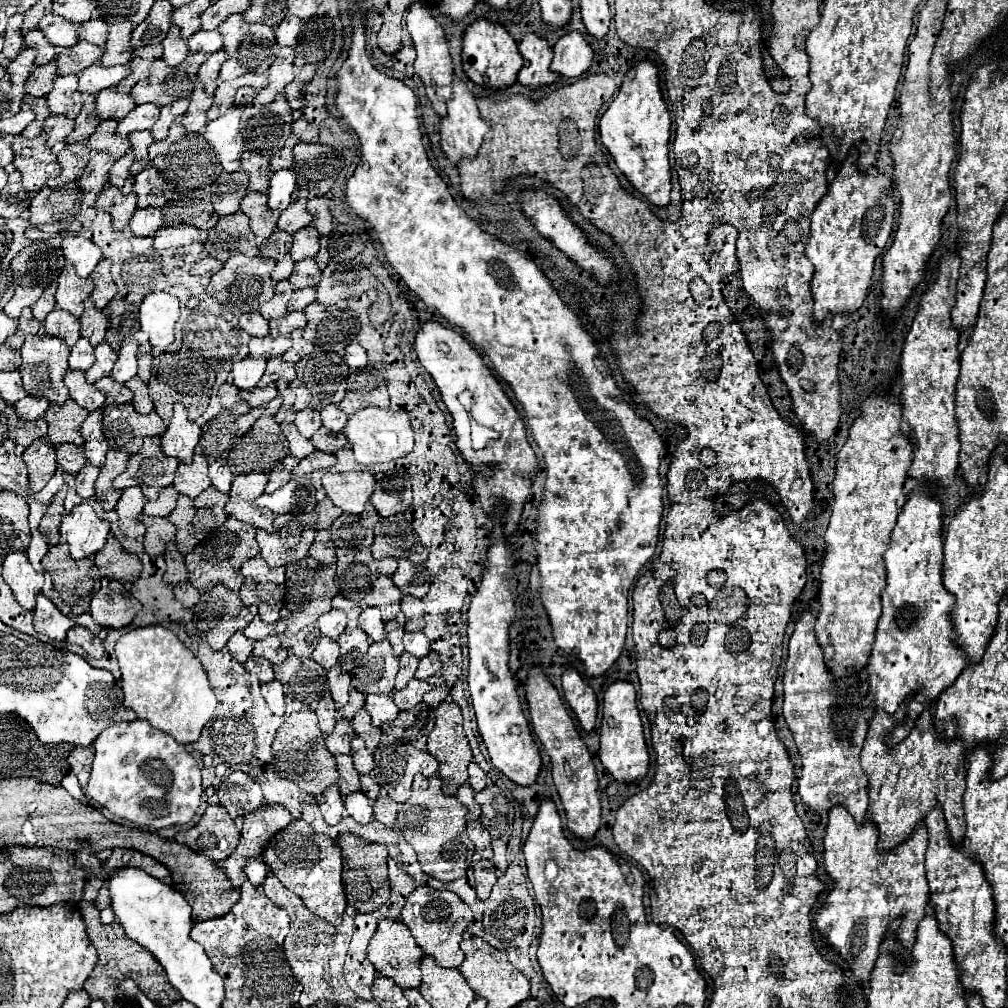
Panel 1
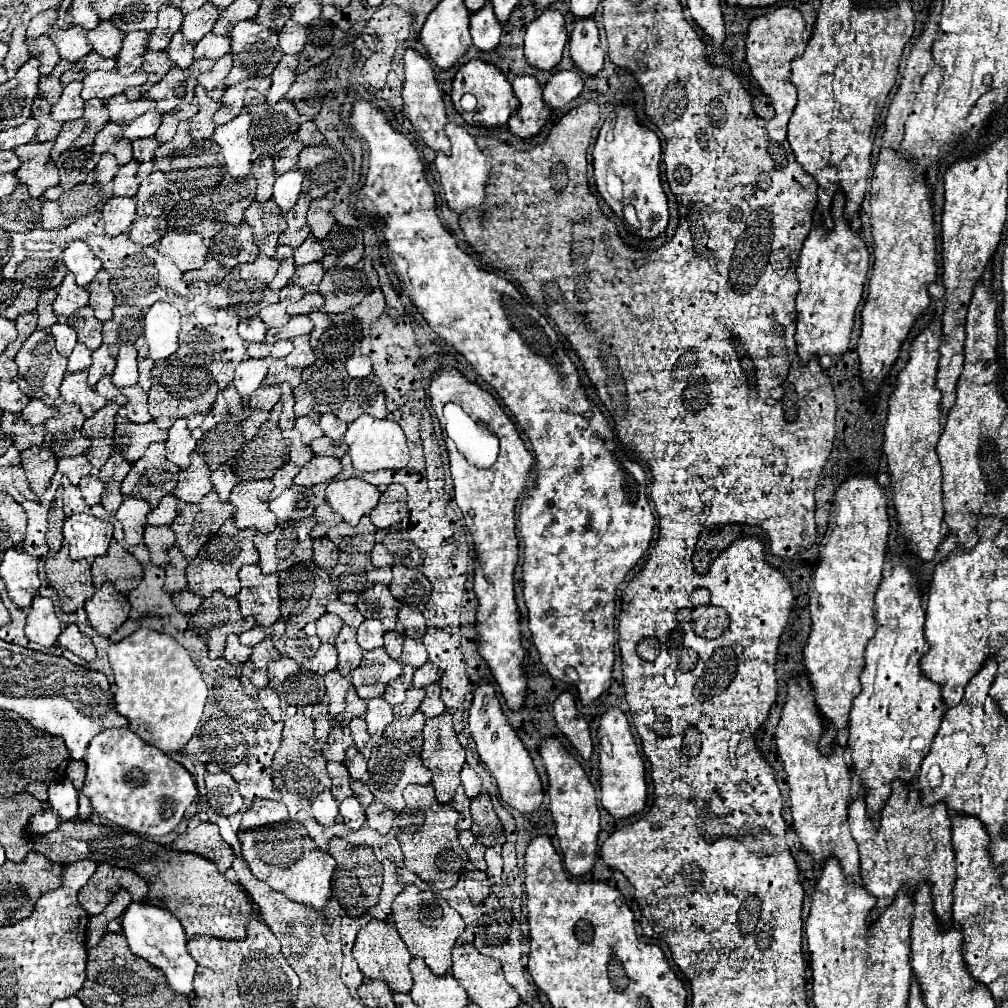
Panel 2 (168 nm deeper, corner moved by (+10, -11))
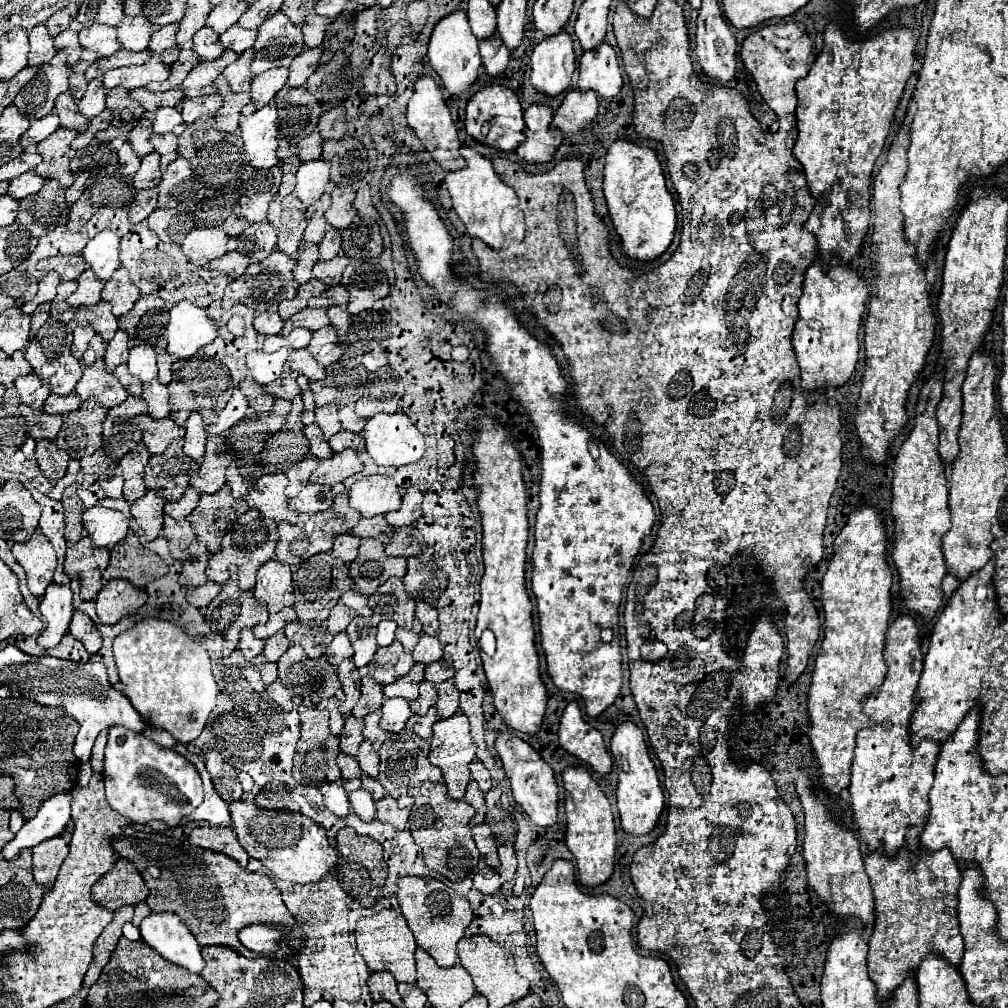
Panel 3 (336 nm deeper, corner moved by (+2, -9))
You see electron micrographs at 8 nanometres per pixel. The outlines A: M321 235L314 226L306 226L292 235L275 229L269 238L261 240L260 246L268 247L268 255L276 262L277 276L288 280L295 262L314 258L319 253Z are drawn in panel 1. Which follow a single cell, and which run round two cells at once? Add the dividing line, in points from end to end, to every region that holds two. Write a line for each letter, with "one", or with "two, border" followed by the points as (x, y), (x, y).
A: two, border (294, 235), (289, 255), (295, 261)

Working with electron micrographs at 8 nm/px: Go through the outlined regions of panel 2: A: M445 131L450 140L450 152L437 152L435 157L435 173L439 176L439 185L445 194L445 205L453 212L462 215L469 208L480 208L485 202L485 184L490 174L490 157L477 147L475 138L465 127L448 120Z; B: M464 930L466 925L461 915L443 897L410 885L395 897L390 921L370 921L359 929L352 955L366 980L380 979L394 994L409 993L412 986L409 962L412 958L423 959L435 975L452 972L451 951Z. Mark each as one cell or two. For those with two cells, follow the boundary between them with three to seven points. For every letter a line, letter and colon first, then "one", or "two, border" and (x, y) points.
A: one
B: two, border (390, 920), (390, 923), (412, 957)

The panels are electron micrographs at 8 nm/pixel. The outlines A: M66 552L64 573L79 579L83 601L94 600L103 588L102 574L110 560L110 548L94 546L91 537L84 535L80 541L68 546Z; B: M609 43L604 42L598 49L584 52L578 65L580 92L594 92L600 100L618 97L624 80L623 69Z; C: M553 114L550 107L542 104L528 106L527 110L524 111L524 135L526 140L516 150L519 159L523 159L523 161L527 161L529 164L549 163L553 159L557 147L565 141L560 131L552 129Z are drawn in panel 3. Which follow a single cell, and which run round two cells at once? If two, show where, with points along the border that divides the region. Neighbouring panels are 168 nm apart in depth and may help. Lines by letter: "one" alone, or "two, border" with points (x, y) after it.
A: one
B: one
C: one

